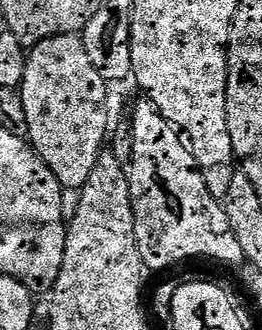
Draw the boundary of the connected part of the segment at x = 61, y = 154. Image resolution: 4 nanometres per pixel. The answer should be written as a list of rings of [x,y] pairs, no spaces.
[[[56,35],[38,43],[28,52],[19,90],[27,113],[27,139],[33,150],[55,173],[62,188],[84,187],[106,146],[111,91],[110,84],[91,65],[84,38]]]

